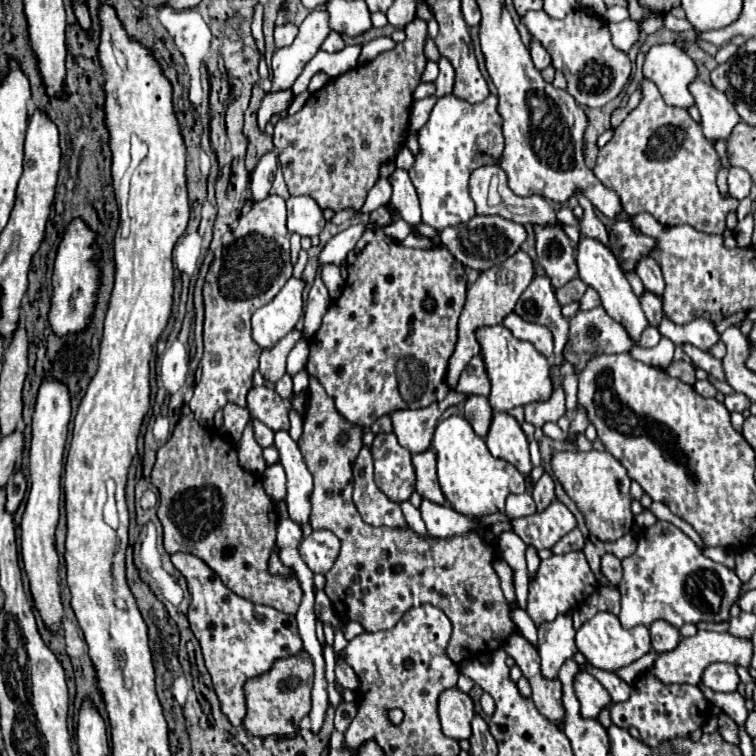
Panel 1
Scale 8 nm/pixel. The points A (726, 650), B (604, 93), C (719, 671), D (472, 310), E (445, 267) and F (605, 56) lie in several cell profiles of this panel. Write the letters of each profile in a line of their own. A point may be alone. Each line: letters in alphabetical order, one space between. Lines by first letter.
A
B F
C
D
E

